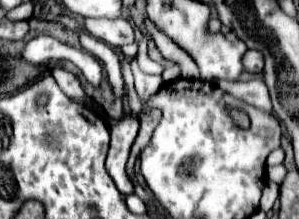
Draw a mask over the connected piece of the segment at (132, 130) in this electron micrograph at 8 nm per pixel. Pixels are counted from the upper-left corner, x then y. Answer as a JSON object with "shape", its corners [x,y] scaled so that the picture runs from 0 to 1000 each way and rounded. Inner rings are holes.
{"shape":[[[421,489],[408,543],[368,543],[368,689],[355,717],[355,781],[368,790],[391,863],[415,895],[448,877],[448,854],[421,799],[421,735],[435,671],[468,589],[468,534]]]}

